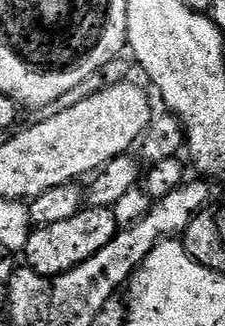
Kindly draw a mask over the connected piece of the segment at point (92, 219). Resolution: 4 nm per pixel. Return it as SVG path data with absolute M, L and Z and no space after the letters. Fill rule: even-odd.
M82 208L80 213L63 219L63 223L51 223L42 229L34 228L27 239L23 254L24 264L44 277L58 277L87 259L94 257L119 232L119 222L113 209Z

